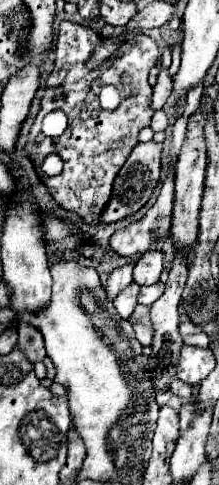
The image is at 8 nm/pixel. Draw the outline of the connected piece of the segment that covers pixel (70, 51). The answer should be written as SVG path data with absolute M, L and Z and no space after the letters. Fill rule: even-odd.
M61 21L57 43L55 43L55 63L53 71L47 77L45 83L45 95L41 99L41 109L35 117L35 123L27 135L25 153L29 155L39 179L47 185L51 197L63 205L67 211L75 211L79 217L83 217L89 223L97 223L101 209L111 197L111 187L117 171L129 157L131 149L137 145L137 133L149 125L149 119L153 115L151 109L151 85L147 83L151 67L159 59L157 43L137 31L133 39L125 43L133 43L127 51L117 51L107 63L97 65L97 69L89 69L87 61L91 59L95 47L103 41L101 35L97 35L91 27L73 23L73 21ZM61 85L65 89L65 101L55 103L53 87ZM105 85L115 85L121 93L121 103L115 111L105 111L99 103L99 93ZM61 109L67 119L69 127L61 137L45 137L41 131L41 121L49 111ZM47 155L59 155L63 159L63 171L55 177L47 177L41 171L41 163Z

